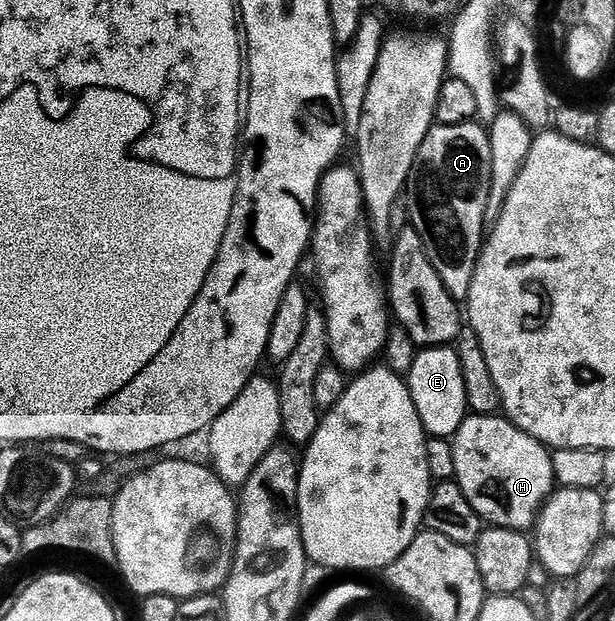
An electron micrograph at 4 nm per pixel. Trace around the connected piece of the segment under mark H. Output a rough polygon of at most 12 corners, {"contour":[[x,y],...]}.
{"contour":[[472,413],[451,448],[487,526],[530,531],[557,486],[551,450]]}

